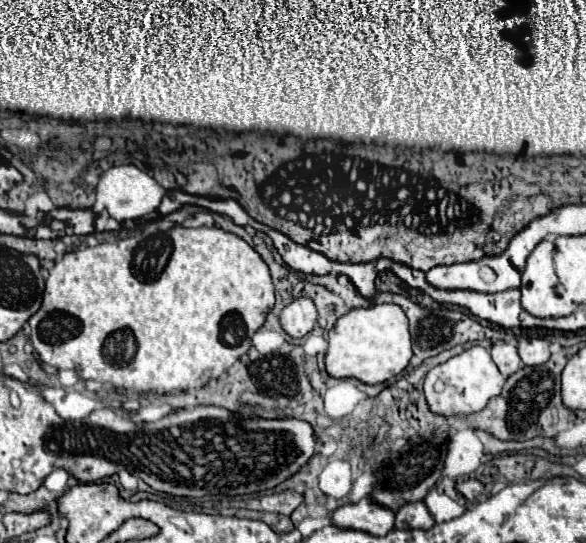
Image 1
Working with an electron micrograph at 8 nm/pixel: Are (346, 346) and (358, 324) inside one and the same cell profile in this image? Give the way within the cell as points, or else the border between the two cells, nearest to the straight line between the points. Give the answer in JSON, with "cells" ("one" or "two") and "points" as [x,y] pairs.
{"cells":"one","points":[[356,336]]}

